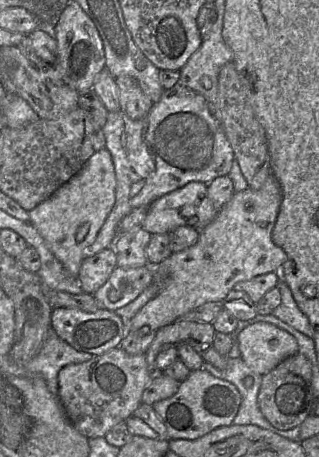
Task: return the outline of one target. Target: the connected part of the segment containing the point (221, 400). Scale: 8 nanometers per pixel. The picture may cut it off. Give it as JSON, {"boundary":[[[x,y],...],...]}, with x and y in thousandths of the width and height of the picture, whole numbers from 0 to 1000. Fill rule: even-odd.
{"boundary":[[[639,807],[599,812],[533,871],[486,880],[476,888],[514,926],[536,963],[618,961],[674,937],[730,928],[755,882],[755,867],[727,838],[671,825]]]}

